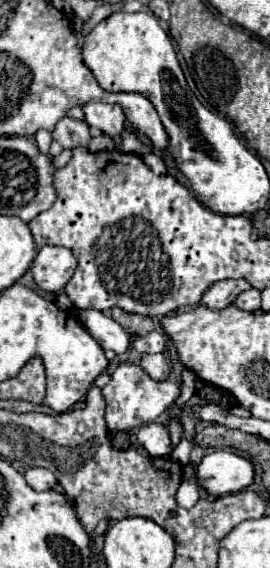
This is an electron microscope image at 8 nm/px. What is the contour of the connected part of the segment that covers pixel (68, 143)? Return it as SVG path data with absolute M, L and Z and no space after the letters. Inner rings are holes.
M72 117L60 119L56 129L52 131L52 135L64 149L76 149L76 147L88 147L90 145L88 125L82 121L76 121Z

